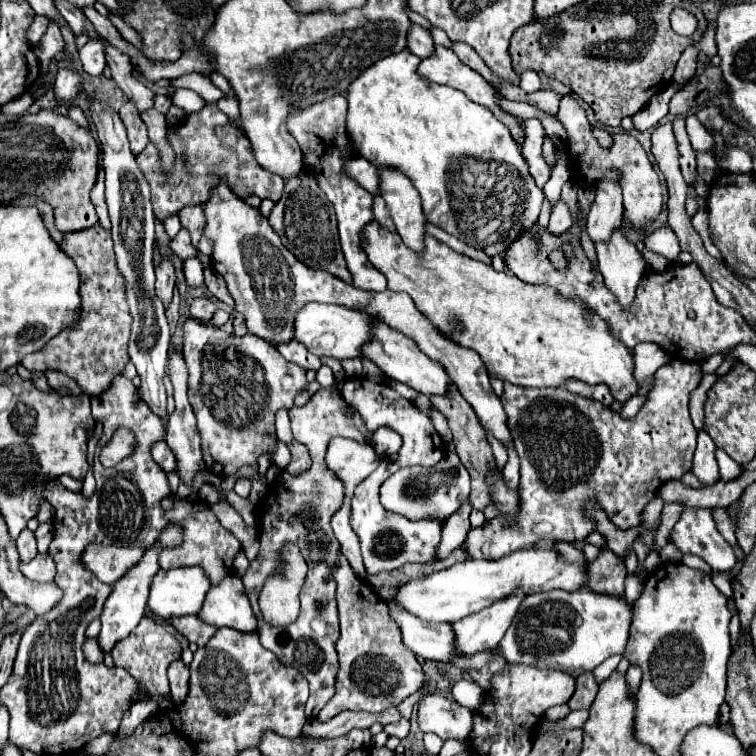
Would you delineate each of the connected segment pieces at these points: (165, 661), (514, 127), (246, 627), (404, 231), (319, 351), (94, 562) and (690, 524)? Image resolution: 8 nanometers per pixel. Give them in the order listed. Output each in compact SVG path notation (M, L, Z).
M142 618L142 622L130 632L130 636L120 640L120 644L116 644L116 648L112 648L112 658L114 658L116 666L124 668L140 684L144 684L152 696L166 696L170 692L166 668L172 660L180 658L180 652L182 652L182 648L180 648L180 642L174 638L174 634L170 634L164 626L156 624L154 620Z
M436 46L434 54L420 62L418 72L420 72L420 76L424 76L430 82L438 82L438 84L446 84L456 90L462 90L470 100L488 106L494 112L494 116L510 128L516 142L522 144L524 132L518 126L518 120L504 114L504 110L500 110L496 106L492 86L478 72L474 72L470 66L462 64L452 50L444 48L444 46Z
M234 574L226 576L218 586L212 586L208 590L198 618L206 620L206 624L212 626L230 626L242 632L256 630L256 618L244 594L242 580Z
M378 168L378 174L380 174L380 186L378 186L380 196L388 206L388 212L396 224L398 234L402 236L404 244L420 252L424 248L422 238L424 238L426 218L422 214L420 196L414 184L408 180L408 176L396 172L396 168L390 170Z
M308 302L296 312L294 324L294 340L302 342L316 356L332 356L332 358L354 358L360 356L360 348L370 338L368 316L358 310L342 308L338 304L316 304Z
M88 544L80 564L94 572L94 576L104 584L114 584L136 560L142 558L142 548L118 548L104 544Z
M686 508L670 534L670 542L682 554L700 556L714 572L732 570L736 564L732 546L716 528L714 508Z

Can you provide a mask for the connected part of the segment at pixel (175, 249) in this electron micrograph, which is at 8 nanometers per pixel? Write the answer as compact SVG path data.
M180 228L180 232L176 234L176 238L170 240L168 248L180 260L186 260L186 258L194 258L196 256L196 248L190 244L190 232L186 228Z

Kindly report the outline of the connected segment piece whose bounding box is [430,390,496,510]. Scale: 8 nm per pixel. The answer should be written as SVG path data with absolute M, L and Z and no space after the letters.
M460 390L452 392L452 396L430 396L432 404L436 406L436 410L440 410L446 420L448 420L448 426L452 430L452 436L454 436L454 444L456 444L456 452L458 452L458 458L462 460L462 464L468 468L470 476L472 476L472 496L470 496L470 502L472 502L472 508L476 510L484 510L492 500L492 484L488 484L488 478L486 474L490 470L494 470L494 454L492 454L492 446L486 438L486 430L482 428L476 412L472 410L472 406L460 396Z

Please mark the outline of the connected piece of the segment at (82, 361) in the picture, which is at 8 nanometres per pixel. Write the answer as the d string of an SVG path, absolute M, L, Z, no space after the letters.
M92 226L80 232L66 232L62 234L62 240L58 242L60 250L68 258L74 260L78 272L80 272L80 300L84 308L80 310L80 320L72 328L64 328L60 336L52 338L42 350L28 354L22 364L30 372L44 372L44 370L60 370L66 376L74 378L84 394L98 396L102 394L112 378L120 374L128 362L128 338L130 338L130 326L132 326L132 314L128 312L128 300L124 296L124 276L120 276L120 270L116 268L116 256L114 256L114 244L110 230L104 230L100 226Z

